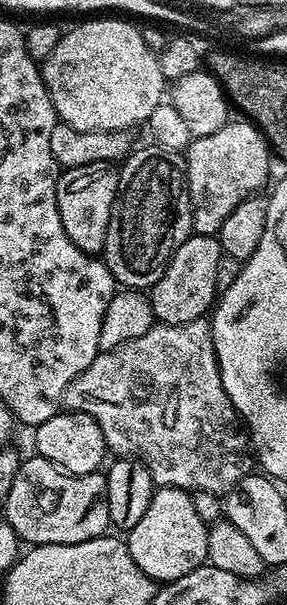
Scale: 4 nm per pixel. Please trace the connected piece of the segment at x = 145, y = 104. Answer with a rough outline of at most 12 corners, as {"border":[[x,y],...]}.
{"border":[[92,16],[43,59],[78,132],[143,127],[165,101],[135,21]]}

